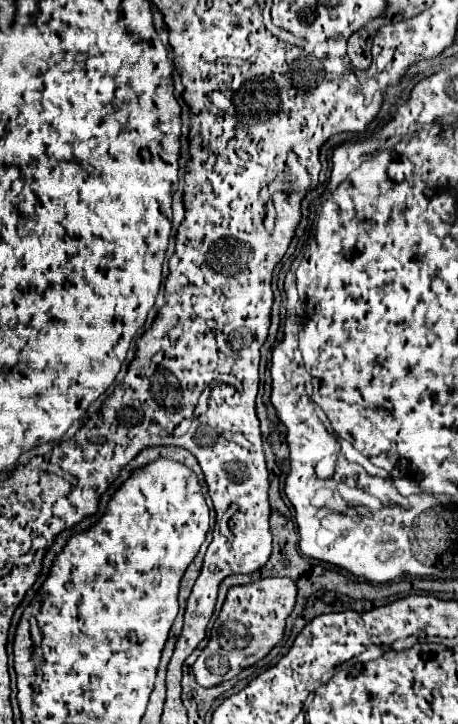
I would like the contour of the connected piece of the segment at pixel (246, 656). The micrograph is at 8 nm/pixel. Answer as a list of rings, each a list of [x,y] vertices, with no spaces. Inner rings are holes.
[[[269,577],[247,585],[231,587],[213,625],[211,639],[193,663],[193,675],[201,687],[215,687],[233,679],[245,667],[265,657],[283,637],[285,619],[293,611],[297,597],[295,581],[287,577]]]

